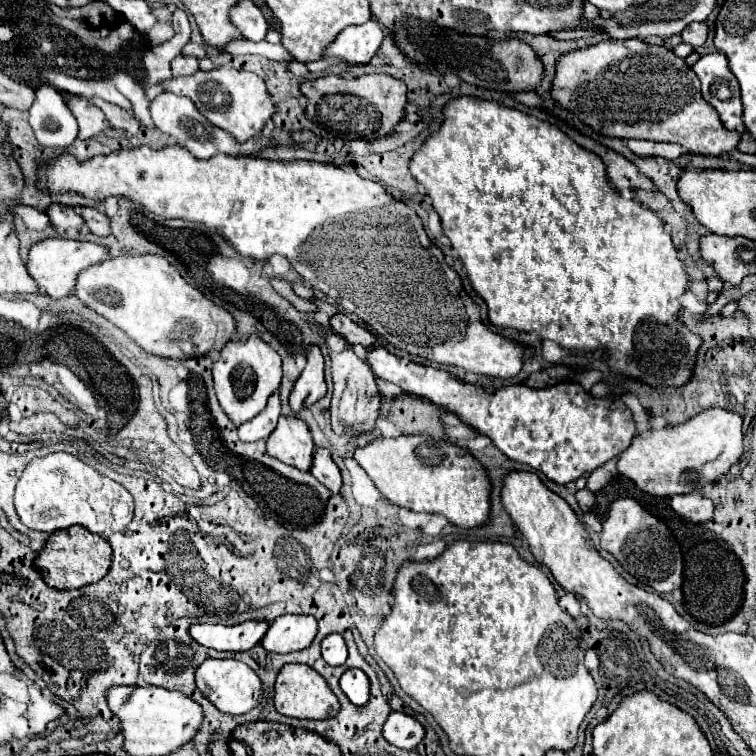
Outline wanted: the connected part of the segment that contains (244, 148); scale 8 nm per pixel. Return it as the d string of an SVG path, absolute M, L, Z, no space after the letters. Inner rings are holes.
M160 94L158 98L154 98L152 104L150 104L150 112L152 112L152 120L154 120L156 128L162 130L168 136L174 136L180 142L180 146L188 148L188 152L192 156L196 156L196 158L212 158L212 156L220 154L220 152L230 154L230 156L244 156L244 154L250 156L250 154L254 154L258 150L276 146L274 138L266 138L262 134L258 134L258 136L254 136L254 138L250 138L250 140L246 140L242 144L236 142L232 138L232 134L228 134L228 132L220 130L218 126L214 126L212 122L208 122L196 110L196 106L194 106L194 102L190 98L180 98L176 94ZM256 140L262 140L262 144L256 144Z

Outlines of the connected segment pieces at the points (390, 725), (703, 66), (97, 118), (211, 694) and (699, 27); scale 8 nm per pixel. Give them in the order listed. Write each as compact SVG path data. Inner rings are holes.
M390 712L382 726L382 736L392 746L398 746L404 750L414 750L420 744L420 740L424 738L424 728L420 726L420 722L416 722L408 714Z
M722 52L702 56L692 70L702 82L704 100L718 112L720 122L728 130L742 126L742 100L736 76L728 68L728 60Z
M72 96L70 100L66 100L66 106L68 106L68 110L72 110L72 114L78 122L78 138L80 140L94 138L96 134L104 132L110 126L104 112L98 106L94 106L88 98Z
M206 658L194 674L196 688L210 700L212 706L216 706L224 714L246 714L248 710L256 708L262 698L262 682L256 676L256 672L250 670L244 662L238 660L214 660Z
M692 22L682 32L682 40L692 44L694 48L702 46L706 42L706 38L708 38L708 24L706 22Z

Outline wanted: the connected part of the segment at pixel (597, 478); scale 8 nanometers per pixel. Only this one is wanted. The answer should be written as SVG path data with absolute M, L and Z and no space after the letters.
M614 458L612 462L606 462L604 466L596 468L596 470L588 476L586 488L588 488L590 492L596 492L596 490L600 490L600 485L603 485L603 482L608 482L616 475L616 458Z

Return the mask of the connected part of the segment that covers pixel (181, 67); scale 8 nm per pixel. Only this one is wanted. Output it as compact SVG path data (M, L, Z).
M178 54L172 60L172 74L174 76L188 76L188 74L194 74L196 70L198 70L198 60L192 58L192 56Z

